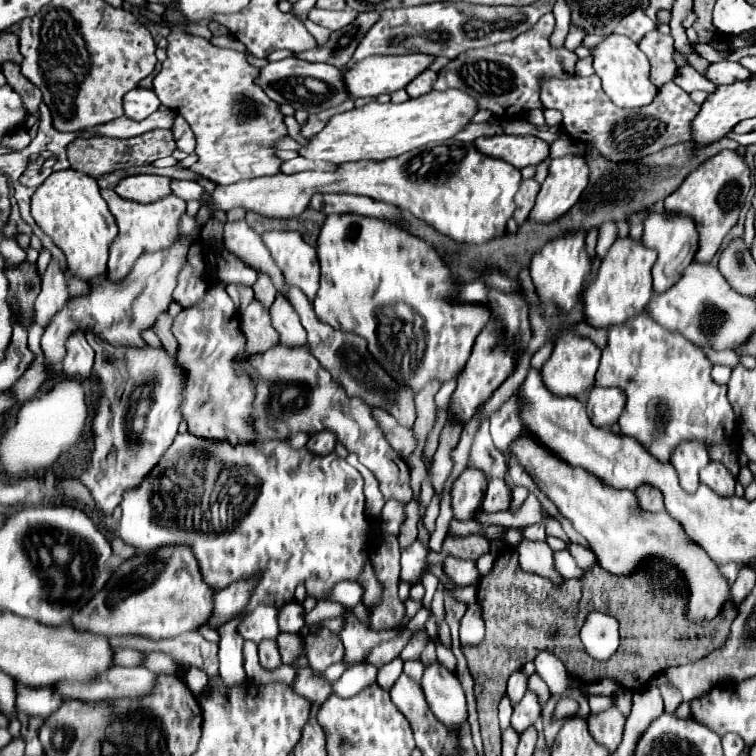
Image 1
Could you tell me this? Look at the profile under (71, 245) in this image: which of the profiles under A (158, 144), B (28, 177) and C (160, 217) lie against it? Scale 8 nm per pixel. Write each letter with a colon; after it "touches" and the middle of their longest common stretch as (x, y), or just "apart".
A: touches (83, 172)
B: touches (46, 178)
C: touches (116, 225)

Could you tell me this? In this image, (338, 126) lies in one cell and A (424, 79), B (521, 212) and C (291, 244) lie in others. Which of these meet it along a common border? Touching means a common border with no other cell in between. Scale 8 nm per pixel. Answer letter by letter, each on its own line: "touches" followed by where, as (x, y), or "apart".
A: touches (421, 95)
B: apart
C: apart

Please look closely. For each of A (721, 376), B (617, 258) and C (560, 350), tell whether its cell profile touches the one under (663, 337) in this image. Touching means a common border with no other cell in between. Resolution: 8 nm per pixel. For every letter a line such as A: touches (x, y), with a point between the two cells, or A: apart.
A: touches (713, 379)
B: touches (626, 320)
C: touches (597, 368)

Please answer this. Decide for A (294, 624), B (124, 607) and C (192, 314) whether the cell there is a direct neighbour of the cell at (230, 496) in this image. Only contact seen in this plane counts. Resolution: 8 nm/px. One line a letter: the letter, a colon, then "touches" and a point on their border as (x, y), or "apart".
A: touches (286, 602)
B: touches (193, 554)
C: touches (210, 439)

